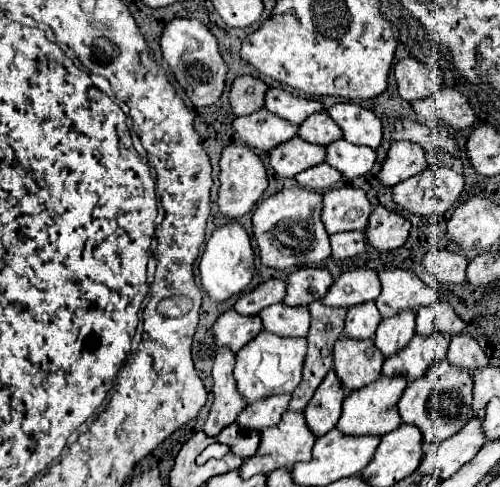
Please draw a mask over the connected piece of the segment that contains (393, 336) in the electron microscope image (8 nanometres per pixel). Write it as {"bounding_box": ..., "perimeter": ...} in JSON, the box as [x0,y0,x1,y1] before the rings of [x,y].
{"bounding_box":[374,311,414,357],"perimeter":[[[402,311],[400,315],[392,315],[380,321],[374,343],[386,357],[390,357],[408,345],[408,341],[414,337],[414,329],[414,311]]]}

